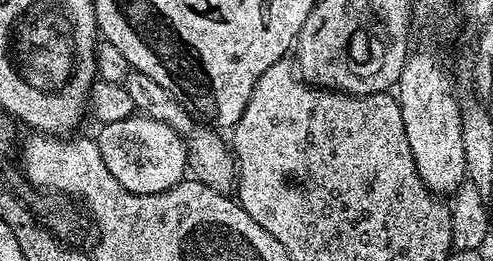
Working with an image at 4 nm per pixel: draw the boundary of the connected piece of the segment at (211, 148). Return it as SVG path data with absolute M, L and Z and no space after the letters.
M134 70L128 72L124 88L129 92L129 98L133 99L138 113L142 114L143 112L147 116L152 116L159 124L168 124L172 132L178 132L182 136L183 143L187 145L187 162L194 179L213 190L226 194L236 187L237 161L235 153L231 151L228 141L224 137L223 140L219 137L222 135L216 129L197 122L196 117L192 116L181 102L177 102L175 95L169 93L169 90L162 89L147 74L141 74Z

